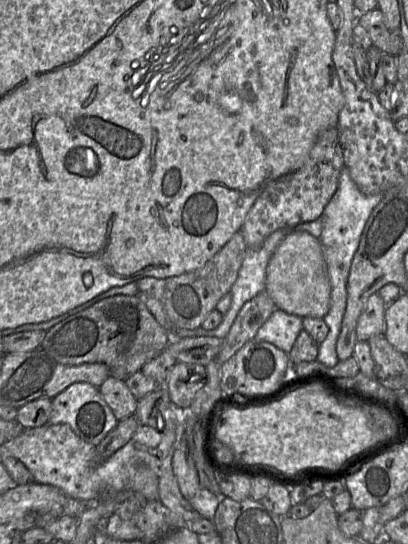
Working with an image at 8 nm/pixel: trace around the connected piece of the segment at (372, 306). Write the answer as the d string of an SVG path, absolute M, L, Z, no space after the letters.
M378 292L368 298L358 319L357 340L368 341L372 336L384 333L386 307Z

